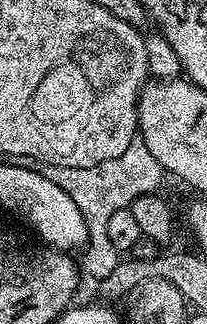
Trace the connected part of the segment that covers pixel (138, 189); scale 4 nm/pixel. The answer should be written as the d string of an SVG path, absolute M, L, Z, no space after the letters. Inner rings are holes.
M135 141L128 145L128 149L124 149L124 153L120 153L120 157L100 161L100 165L91 167L47 166L44 173L48 181L56 181L56 185L60 185L60 189L64 189L64 193L68 193L72 201L76 201L76 209L80 209L84 217L88 250L85 252L87 255L80 259L81 270L85 274L87 271L94 281L108 277L120 262L120 253L114 248L112 241L108 241L108 220L112 217L112 213L116 213L116 209L129 207L132 201L136 201L136 197L152 195L159 190L158 186L161 185L162 179L164 180L160 161L152 157L148 145Z

